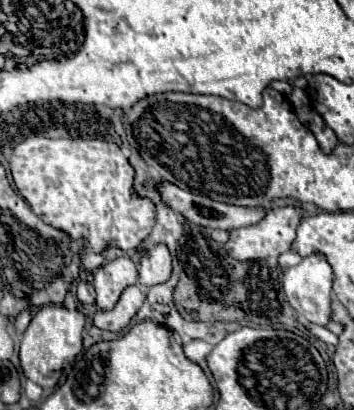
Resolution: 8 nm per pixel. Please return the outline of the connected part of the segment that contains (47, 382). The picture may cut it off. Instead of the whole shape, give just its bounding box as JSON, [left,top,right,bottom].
[19,305,85,387]

